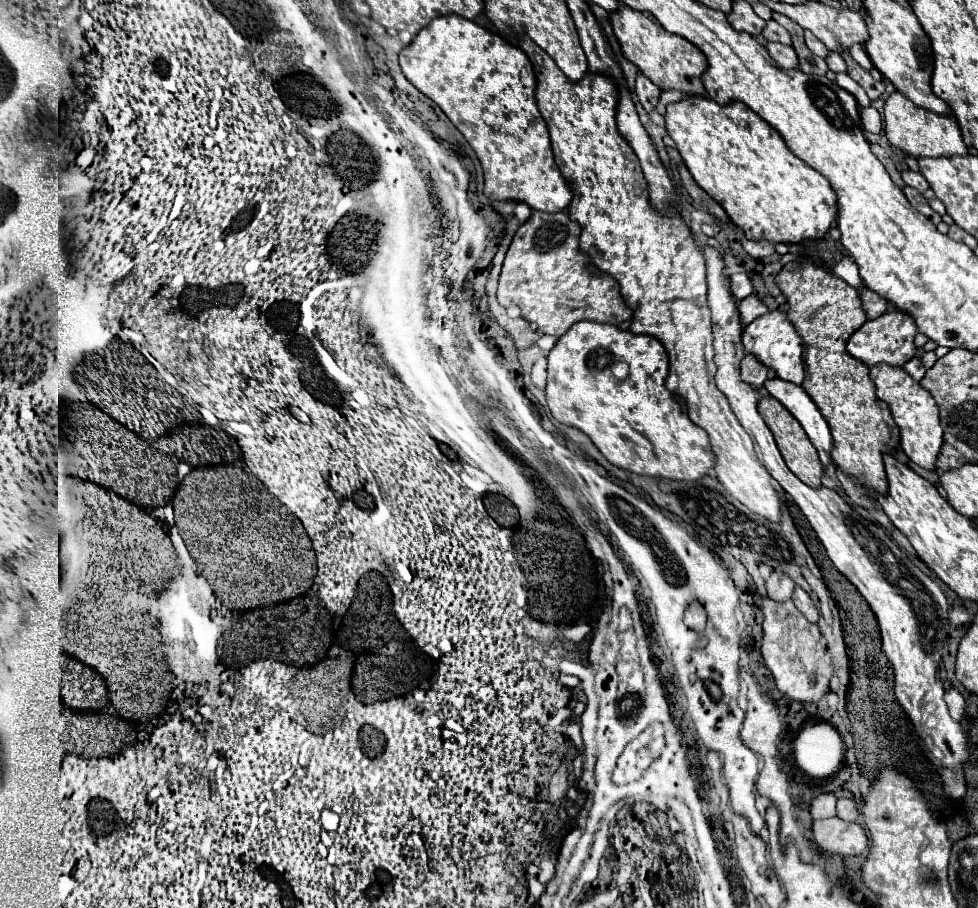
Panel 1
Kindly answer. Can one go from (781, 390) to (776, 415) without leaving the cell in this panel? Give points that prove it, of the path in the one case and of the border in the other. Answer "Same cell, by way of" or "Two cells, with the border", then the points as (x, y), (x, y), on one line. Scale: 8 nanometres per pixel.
Two cells, with the border (770, 396), (779, 401), (781, 405), (784, 405), (784, 408), (788, 409), (788, 412), (801, 423), (802, 427)

